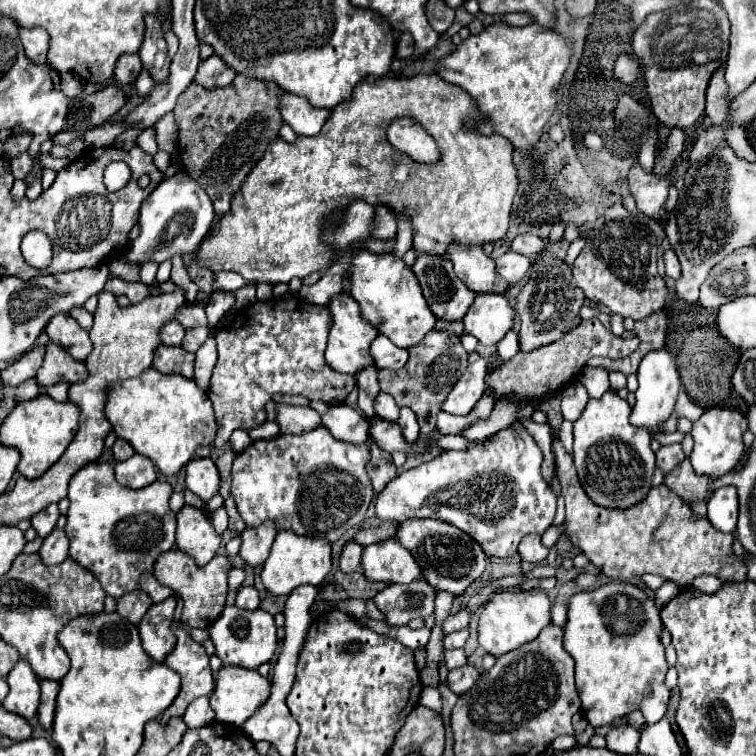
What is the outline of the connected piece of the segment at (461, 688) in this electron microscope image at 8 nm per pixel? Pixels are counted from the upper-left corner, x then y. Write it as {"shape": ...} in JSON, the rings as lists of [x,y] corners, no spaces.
{"shape":[[[464,665],[464,667],[452,669],[452,671],[448,673],[448,687],[450,687],[454,693],[462,695],[462,693],[466,693],[466,691],[476,683],[478,677],[480,677],[480,673],[478,673],[472,665]]]}

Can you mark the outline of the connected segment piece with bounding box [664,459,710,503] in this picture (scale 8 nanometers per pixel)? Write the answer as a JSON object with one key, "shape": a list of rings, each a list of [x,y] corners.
{"shape":[[[684,459],[676,469],[672,469],[668,475],[664,475],[664,485],[668,485],[672,491],[676,491],[684,501],[694,503],[696,499],[708,499],[708,477],[700,477],[694,473],[688,459]]]}

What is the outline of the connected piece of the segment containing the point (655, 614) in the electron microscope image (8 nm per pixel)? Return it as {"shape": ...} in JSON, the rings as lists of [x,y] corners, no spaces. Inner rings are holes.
{"shape":[[[608,583],[598,589],[580,591],[568,603],[568,623],[564,627],[564,649],[576,661],[576,689],[580,695],[582,711],[590,725],[604,727],[614,719],[626,717],[640,709],[646,723],[656,723],[664,717],[669,705],[670,691],[664,683],[668,663],[664,657],[664,645],[660,643],[660,611],[654,601],[636,585]],[[618,595],[626,595],[638,603],[644,603],[646,625],[636,633],[618,635],[604,625],[604,605],[612,603]]]}

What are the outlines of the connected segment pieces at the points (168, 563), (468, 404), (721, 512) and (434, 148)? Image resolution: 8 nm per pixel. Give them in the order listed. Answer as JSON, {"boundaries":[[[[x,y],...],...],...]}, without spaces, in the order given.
{"boundaries":[[[[170,549],[168,553],[160,555],[160,559],[154,565],[154,577],[160,585],[170,587],[176,591],[182,601],[184,609],[180,615],[180,621],[188,625],[188,629],[208,629],[216,617],[220,617],[224,605],[226,605],[226,591],[228,591],[228,571],[232,569],[232,559],[226,555],[216,555],[208,565],[198,567],[194,559],[178,549]]],[[[478,359],[470,363],[466,373],[460,377],[460,381],[446,397],[442,409],[450,415],[468,415],[482,397],[482,393],[486,391],[486,383],[484,383],[486,371],[488,371],[486,359]]],[[[722,487],[714,491],[714,495],[708,499],[708,519],[716,529],[724,533],[732,533],[736,529],[738,519],[736,487]]],[[[398,117],[388,127],[388,141],[418,163],[440,161],[440,149],[430,133],[412,117]]]]}

